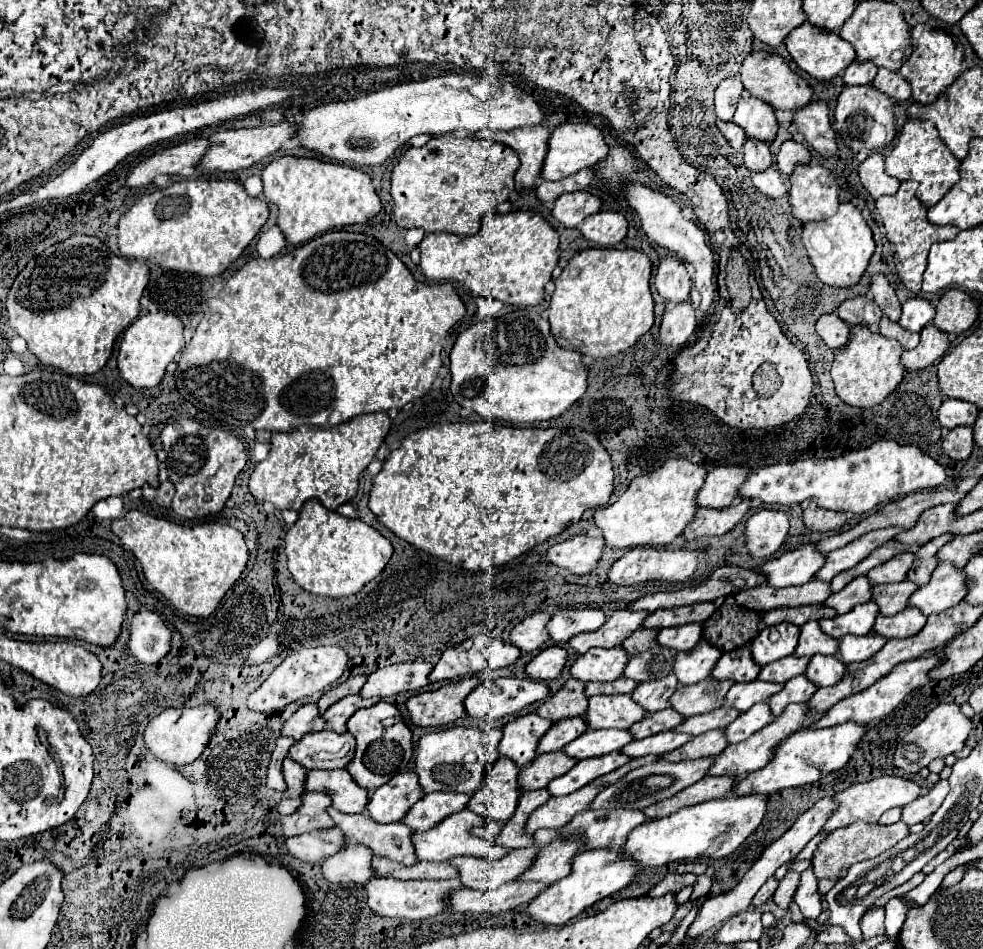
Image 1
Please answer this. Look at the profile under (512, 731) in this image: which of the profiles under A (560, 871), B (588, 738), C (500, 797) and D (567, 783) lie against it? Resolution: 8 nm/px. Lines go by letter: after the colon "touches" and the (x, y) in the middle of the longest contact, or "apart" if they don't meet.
A: apart
B: apart
C: touches (511, 760)
D: apart

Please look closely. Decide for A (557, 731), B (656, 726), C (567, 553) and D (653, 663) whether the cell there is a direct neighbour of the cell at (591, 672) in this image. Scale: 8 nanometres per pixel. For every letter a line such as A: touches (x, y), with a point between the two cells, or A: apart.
A: apart
B: apart
C: apart
D: touches (625, 666)

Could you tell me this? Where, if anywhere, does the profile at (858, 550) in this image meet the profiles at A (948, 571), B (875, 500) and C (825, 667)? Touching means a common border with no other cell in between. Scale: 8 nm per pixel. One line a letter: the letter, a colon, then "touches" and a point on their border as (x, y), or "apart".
A: apart
B: apart
C: apart

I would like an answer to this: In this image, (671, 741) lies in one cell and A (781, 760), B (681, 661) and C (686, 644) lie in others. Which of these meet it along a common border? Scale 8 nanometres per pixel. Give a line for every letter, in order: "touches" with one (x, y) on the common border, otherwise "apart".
A: apart
B: apart
C: apart

